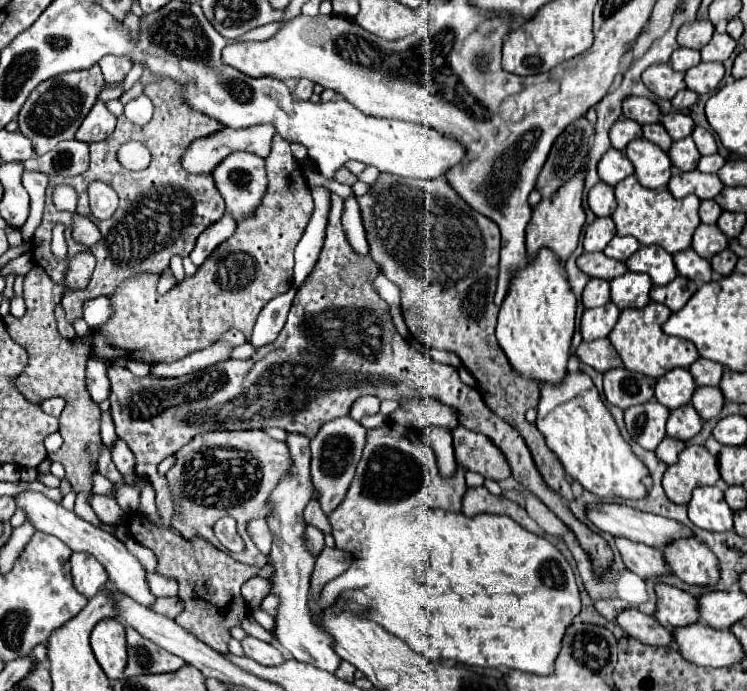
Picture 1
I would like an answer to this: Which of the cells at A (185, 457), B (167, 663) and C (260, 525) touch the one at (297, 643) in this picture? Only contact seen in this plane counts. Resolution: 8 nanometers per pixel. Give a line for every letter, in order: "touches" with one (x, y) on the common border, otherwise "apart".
A: touches (281, 480)
B: apart
C: touches (272, 535)

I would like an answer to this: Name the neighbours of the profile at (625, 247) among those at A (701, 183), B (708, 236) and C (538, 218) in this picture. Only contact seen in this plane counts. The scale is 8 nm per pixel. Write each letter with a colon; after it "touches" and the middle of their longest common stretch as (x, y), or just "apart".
A: apart
B: apart
C: apart

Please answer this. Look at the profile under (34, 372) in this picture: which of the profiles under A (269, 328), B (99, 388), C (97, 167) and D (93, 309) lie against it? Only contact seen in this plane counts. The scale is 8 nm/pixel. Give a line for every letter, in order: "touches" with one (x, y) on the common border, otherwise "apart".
A: touches (262, 308)
B: touches (85, 374)
C: touches (91, 274)
D: touches (109, 318)

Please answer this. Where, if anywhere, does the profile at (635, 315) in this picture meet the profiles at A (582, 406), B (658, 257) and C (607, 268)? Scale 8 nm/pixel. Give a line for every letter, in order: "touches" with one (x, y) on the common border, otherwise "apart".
A: apart
B: apart
C: apart

